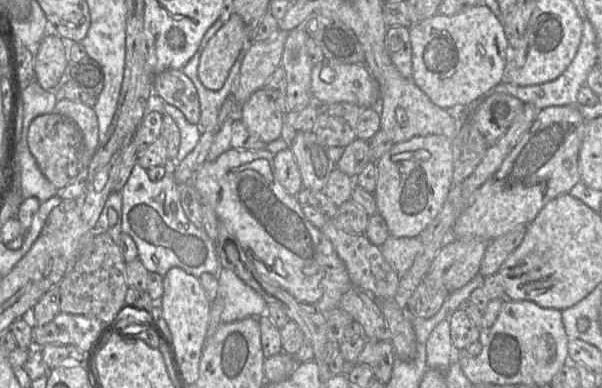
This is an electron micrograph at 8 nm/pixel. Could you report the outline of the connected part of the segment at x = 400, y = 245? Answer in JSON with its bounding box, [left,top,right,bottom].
[380,236,421,277]

